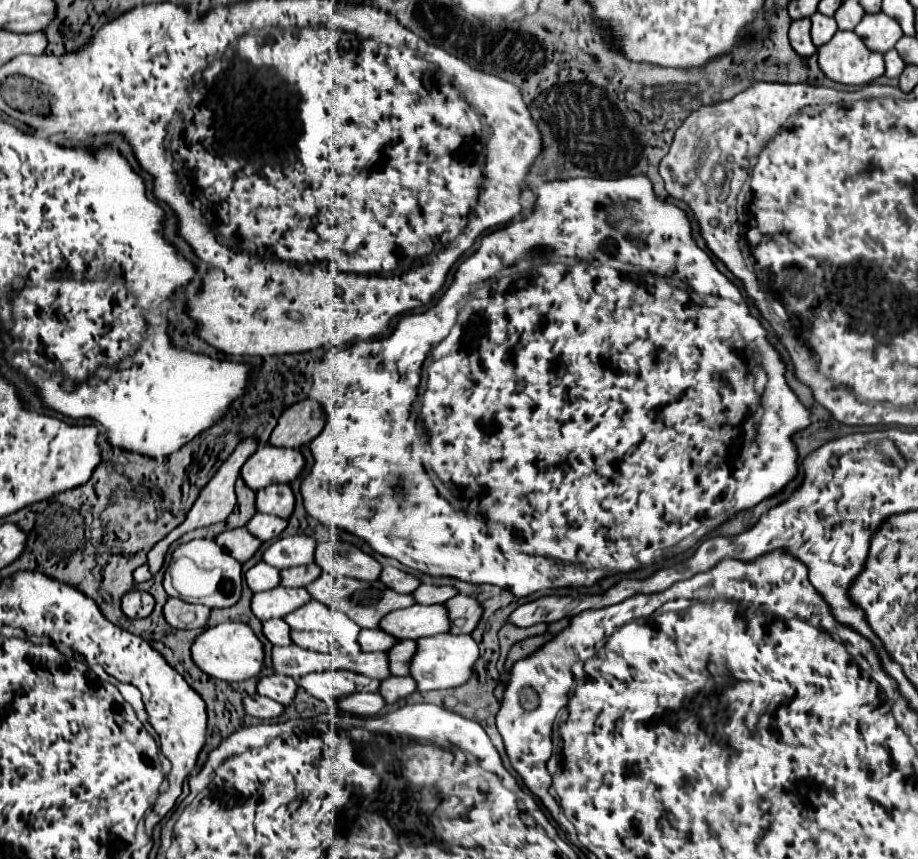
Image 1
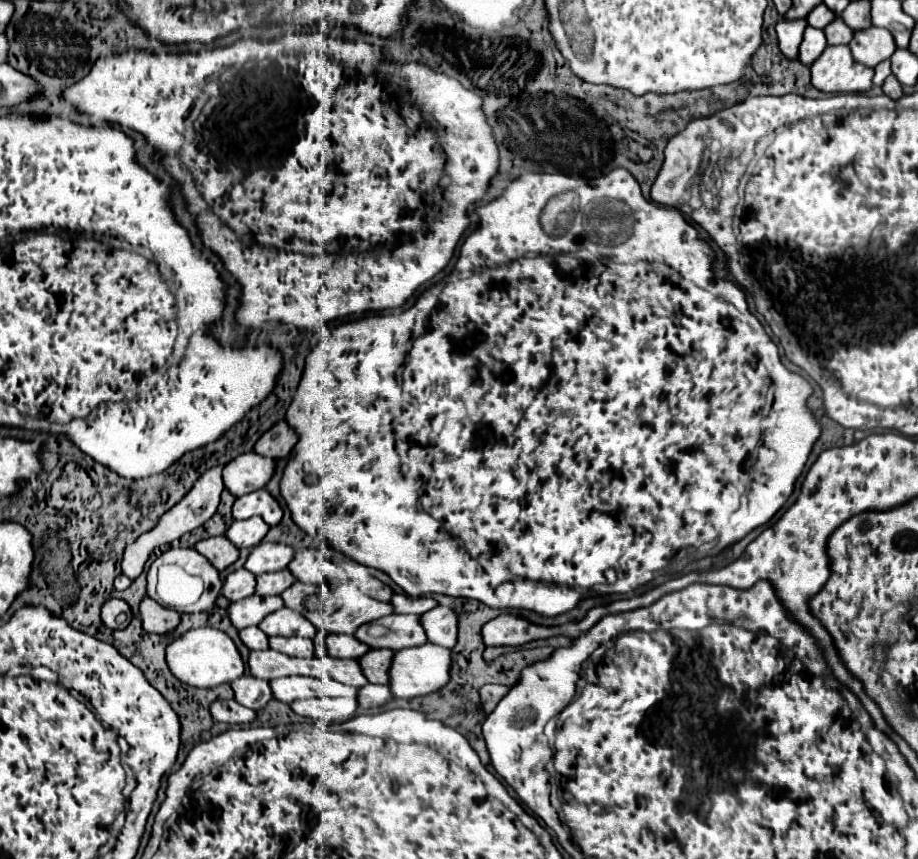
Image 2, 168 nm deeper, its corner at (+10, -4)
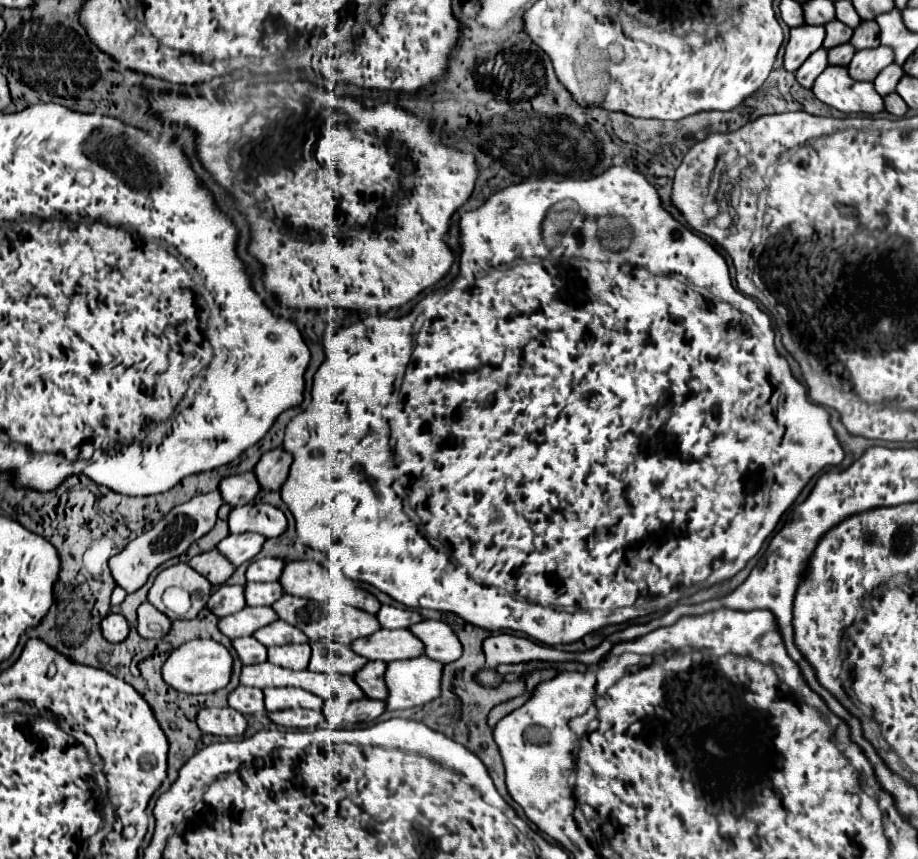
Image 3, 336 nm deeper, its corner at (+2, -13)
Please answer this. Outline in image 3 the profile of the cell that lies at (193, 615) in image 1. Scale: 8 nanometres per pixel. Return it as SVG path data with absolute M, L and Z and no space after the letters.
M143 602L137 610L137 632L143 636L143 638L153 638L153 640L159 640L159 638L165 638L169 632L171 632L171 620L159 612L153 604L149 602Z

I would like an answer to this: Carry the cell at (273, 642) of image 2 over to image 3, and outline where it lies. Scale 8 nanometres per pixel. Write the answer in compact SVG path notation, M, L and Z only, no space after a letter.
M285 644L269 648L269 662L291 668L291 670L305 670L311 660L309 644Z

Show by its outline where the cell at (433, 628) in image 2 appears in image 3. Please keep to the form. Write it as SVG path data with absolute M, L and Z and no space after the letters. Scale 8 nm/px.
M423 620L409 630L425 644L425 654L429 658L447 664L461 656L461 642L447 622Z

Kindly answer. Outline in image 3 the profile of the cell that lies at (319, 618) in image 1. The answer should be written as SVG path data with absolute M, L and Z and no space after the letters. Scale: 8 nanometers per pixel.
M277 620L273 624L267 624L261 630L257 630L253 636L267 648L281 646L281 644L305 644L305 642L309 642L309 638L299 628L293 628L285 620Z

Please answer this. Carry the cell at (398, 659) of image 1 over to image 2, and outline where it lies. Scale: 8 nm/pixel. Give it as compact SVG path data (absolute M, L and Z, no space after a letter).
M371 649L363 657L359 657L359 663L361 663L361 669L363 669L367 681L387 685L391 659L393 659L393 651L389 651L389 649Z

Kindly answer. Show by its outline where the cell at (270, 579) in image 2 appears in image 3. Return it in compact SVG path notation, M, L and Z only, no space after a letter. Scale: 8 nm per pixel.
M247 582L245 586L245 598L247 598L247 604L249 606L273 606L283 594L285 590L281 588L281 582L267 582L267 584L261 584L261 582Z

